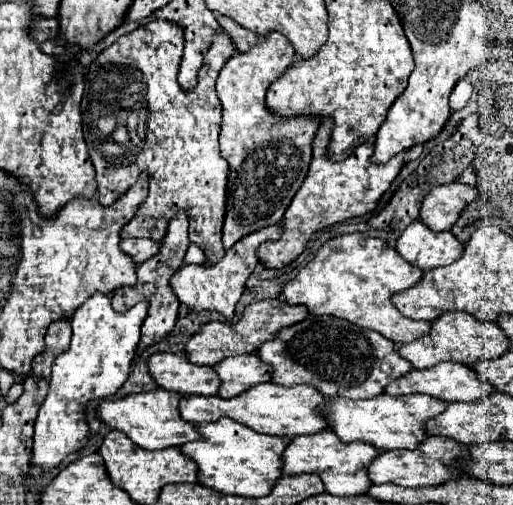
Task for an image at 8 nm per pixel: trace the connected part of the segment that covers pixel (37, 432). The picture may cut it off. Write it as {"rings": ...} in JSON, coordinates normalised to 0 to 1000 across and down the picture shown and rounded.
{"rings":[[[183,582],[175,586],[144,622],[140,622],[140,681],[136,693],[117,701],[101,721],[101,749],[97,768],[90,780],[90,792],[82,796],[74,812],[74,828],[66,840],[66,891],[62,891],[62,915],[82,927],[105,927],[113,923],[136,895],[148,895],[168,879],[172,867],[172,840],[164,832],[164,800],[183,788],[218,784],[246,752],[253,737],[253,717],[265,701],[265,685],[273,677],[273,650],[288,622],[288,594],[273,594],[246,618],[222,618],[214,602],[214,586],[207,582]]]}

